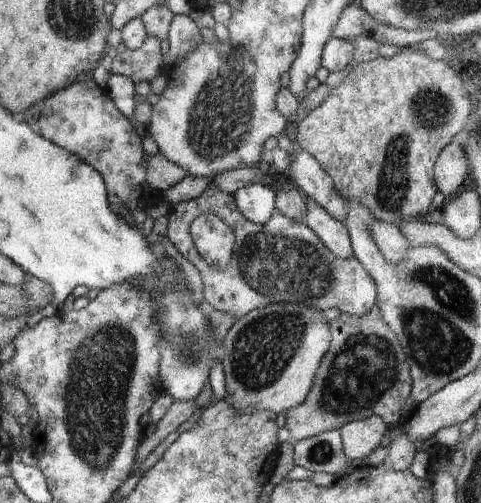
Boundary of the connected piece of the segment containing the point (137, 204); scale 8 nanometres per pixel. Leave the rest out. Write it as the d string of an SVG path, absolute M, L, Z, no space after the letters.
M89 77L85 82L77 82L42 100L40 108L39 132L49 142L73 152L99 172L107 185L110 204L121 204L130 213L132 210L145 211L149 208L151 200L138 200L143 198L143 194L156 196L150 207L159 202L161 190L149 182L149 164L145 160L141 136L135 132L131 120L119 113L105 86Z

